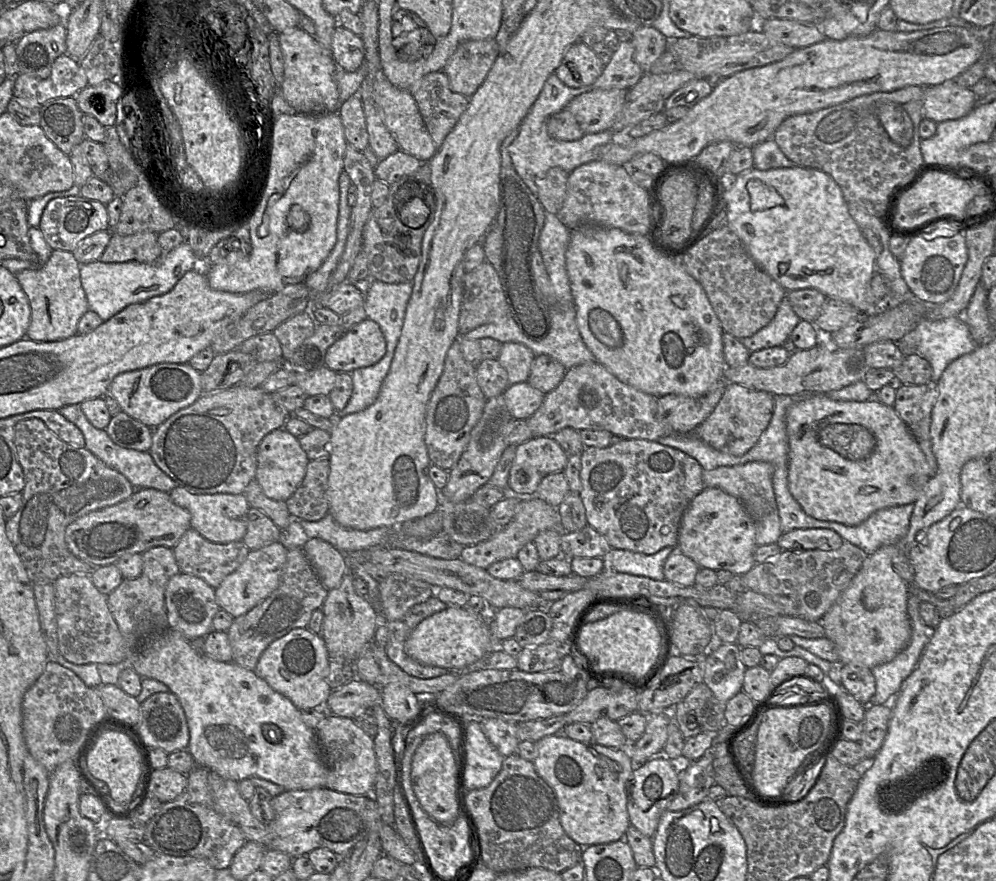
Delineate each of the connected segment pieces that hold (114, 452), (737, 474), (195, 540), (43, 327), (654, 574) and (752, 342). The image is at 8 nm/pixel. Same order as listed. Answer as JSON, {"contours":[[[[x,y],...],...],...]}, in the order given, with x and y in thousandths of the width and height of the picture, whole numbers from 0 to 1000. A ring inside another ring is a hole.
{"contours":[[[[80,459],[68,460],[57,467],[81,488],[85,498],[84,507],[107,529],[123,538],[136,555],[152,554],[170,560],[178,553],[178,549],[157,528],[150,512],[129,510],[114,503],[105,487],[98,487],[89,479]]],[[[752,524],[745,528],[724,529],[715,533],[706,533],[705,537],[708,554],[722,554],[743,569],[757,594],[760,619],[780,616],[785,606],[775,551],[776,536],[776,529],[770,524]]],[[[193,599],[183,607],[173,623],[181,649],[204,657],[214,669],[217,669],[230,652],[235,649],[251,627],[243,613],[228,617],[215,616],[206,612]]],[[[54,283],[49,295],[39,305],[25,305],[15,311],[25,331],[31,351],[26,384],[39,388],[63,386],[77,379],[80,361],[88,353],[88,343],[80,317],[80,300],[69,285]]],[[[671,620],[655,630],[614,622],[604,633],[605,648],[619,648],[666,659],[668,637],[677,622],[678,620]]],[[[788,335],[775,364],[754,383],[743,385],[743,387],[753,401],[785,393],[802,365],[803,361],[796,353]]]]}

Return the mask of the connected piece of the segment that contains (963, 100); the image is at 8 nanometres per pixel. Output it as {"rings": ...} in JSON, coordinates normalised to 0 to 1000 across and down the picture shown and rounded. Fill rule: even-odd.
{"rings":[[[959,91],[932,98],[928,103],[928,134],[940,140],[966,134],[978,124],[979,109],[974,100],[963,98]]]}

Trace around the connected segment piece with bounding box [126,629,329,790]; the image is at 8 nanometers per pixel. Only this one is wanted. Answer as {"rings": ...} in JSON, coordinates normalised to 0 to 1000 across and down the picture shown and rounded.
{"rings":[[[173,714],[154,722],[140,740],[129,743],[127,755],[133,757],[143,770],[165,775],[178,791],[190,826],[188,850],[198,869],[237,888],[260,882],[281,891],[286,897],[326,893],[330,871],[322,857],[316,829],[303,818],[301,806],[288,791],[274,783],[255,762],[235,751],[217,750],[196,739],[191,726]]]}

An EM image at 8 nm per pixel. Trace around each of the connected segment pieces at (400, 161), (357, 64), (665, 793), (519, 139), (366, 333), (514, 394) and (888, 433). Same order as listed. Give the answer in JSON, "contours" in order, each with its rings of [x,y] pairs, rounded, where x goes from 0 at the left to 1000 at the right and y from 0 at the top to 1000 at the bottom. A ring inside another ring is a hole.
{"contours":[[[[400,169],[386,180],[382,180],[376,191],[378,203],[383,204],[390,210],[400,205],[404,200],[418,194],[424,186],[424,183],[418,178]]],[[[341,28],[334,39],[331,59],[339,78],[356,82],[366,73],[366,53],[362,41]]],[[[657,858],[646,868],[638,868],[635,892],[630,909],[633,935],[646,948],[656,951],[665,924],[670,921],[673,910],[682,896],[681,865],[675,865],[669,858]]],[[[553,84],[547,92],[545,100],[525,135],[521,152],[510,167],[515,188],[530,213],[539,224],[540,205],[547,201],[554,190],[563,190],[573,196],[580,188],[601,179],[601,168],[615,160],[614,148],[600,151],[587,152],[577,160],[564,160],[554,157],[549,150],[548,138],[550,134],[568,123],[568,119],[578,109],[594,103],[595,96],[582,100],[570,99],[564,94],[558,84]]],[[[367,361],[356,368],[347,376],[328,397],[326,403],[326,415],[336,421],[352,423],[353,421],[370,417],[381,411],[388,401],[388,385],[381,369]]],[[[528,432],[511,436],[505,451],[514,474],[529,477],[543,461],[547,447]]],[[[826,446],[803,449],[789,470],[791,554],[812,586],[859,597],[878,581],[917,571],[931,551],[932,527],[897,461],[882,454],[839,455]]]]}

